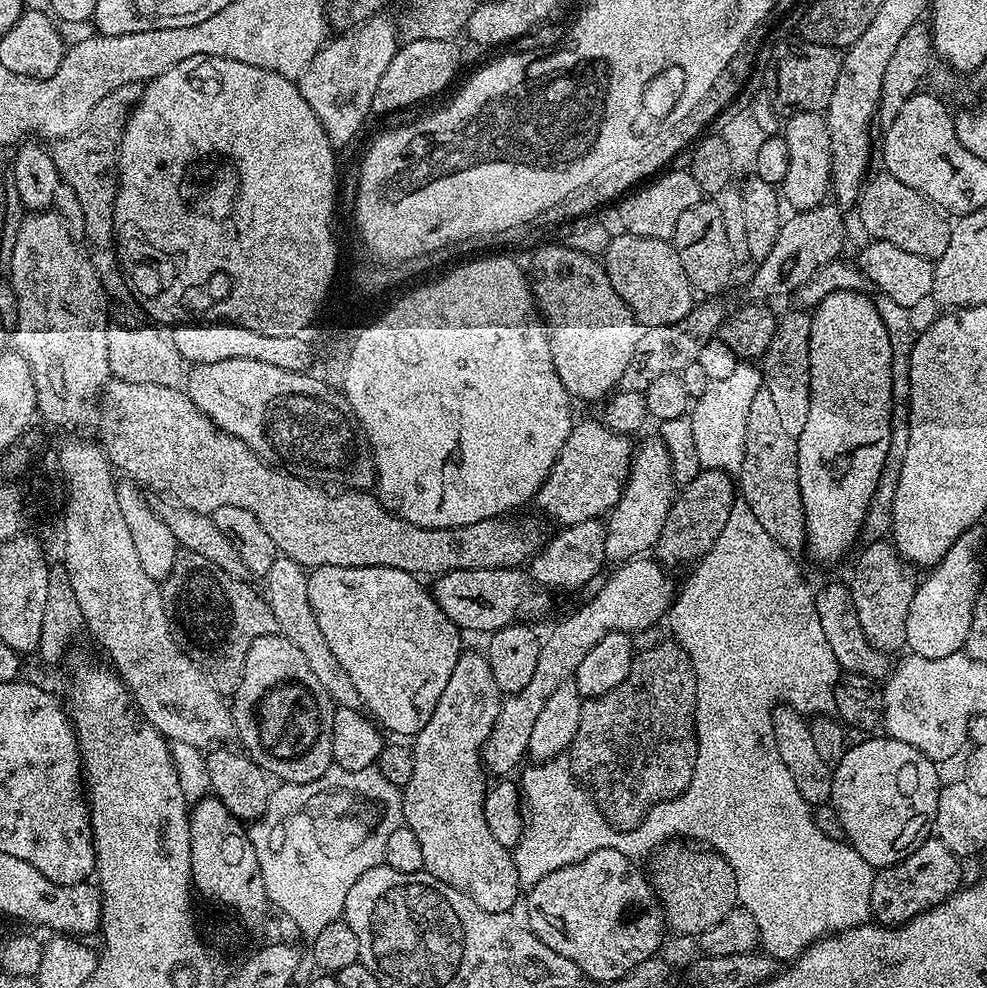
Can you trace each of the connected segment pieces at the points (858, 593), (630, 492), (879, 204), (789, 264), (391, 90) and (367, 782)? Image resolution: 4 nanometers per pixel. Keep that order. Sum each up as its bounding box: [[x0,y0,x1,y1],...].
[[850,539,917,654],[605,434,678,562],[858,170,952,262],[752,202,844,297],[372,38,456,112],[248,766,404,938]]

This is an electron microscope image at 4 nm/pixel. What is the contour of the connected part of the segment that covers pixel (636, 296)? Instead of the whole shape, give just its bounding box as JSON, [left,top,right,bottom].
[602,231,694,328]

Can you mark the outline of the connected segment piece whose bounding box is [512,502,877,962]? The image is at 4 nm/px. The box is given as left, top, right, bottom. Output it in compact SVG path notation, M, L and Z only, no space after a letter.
M743 502L737 503L730 518L727 519L726 526L723 527L717 540L713 542L709 550L692 569L692 577L684 584L684 589L675 593L672 606L668 609L666 624L672 627L671 635L677 644L686 650L690 658L692 668L696 671L696 765L692 781L687 790L682 795L675 796L673 800L658 802L646 814L644 821L636 828L631 828L628 832L621 832L618 828L613 828L610 822L606 822L604 815L600 813L600 807L593 800L591 792L576 779L572 772L572 767L567 759L557 758L533 763L533 768L525 767L519 773L518 788L522 793L522 804L526 809L526 823L524 832L520 835L520 843L516 845L512 852L512 861L516 864L518 878L521 885L531 886L537 884L546 874L554 870L562 870L562 866L570 866L579 860L585 860L594 850L603 848L613 848L629 858L636 856L647 857L655 853L661 846L675 841L677 838L687 838L692 842L699 842L707 846L711 851L716 852L724 858L724 861L734 870L734 878L738 886L736 895L739 907L744 908L758 922L760 931L760 948L767 955L773 956L778 962L791 962L797 956L809 948L815 940L820 940L829 934L839 934L848 928L856 928L860 924L869 923L872 916L870 906L870 890L874 886L874 878L877 869L873 868L858 850L854 850L851 844L841 840L831 840L818 830L816 817L813 809L798 794L798 786L794 786L794 778L790 778L790 770L786 770L786 762L782 762L782 754L778 754L778 746L774 742L774 726L772 725L772 714L774 709L783 702L787 707L793 708L795 712L801 714L828 714L836 707L836 684L840 681L842 670L834 658L834 653L830 650L830 642L826 642L826 633L822 630L822 622L818 622L818 610L816 609L816 598L814 588L804 581L804 576L800 573L800 568L795 564L793 553L788 552L782 546L766 534L765 527L754 518L754 514Z

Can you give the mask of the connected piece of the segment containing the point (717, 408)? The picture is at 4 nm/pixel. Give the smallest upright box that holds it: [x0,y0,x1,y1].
[690,362,765,473]

